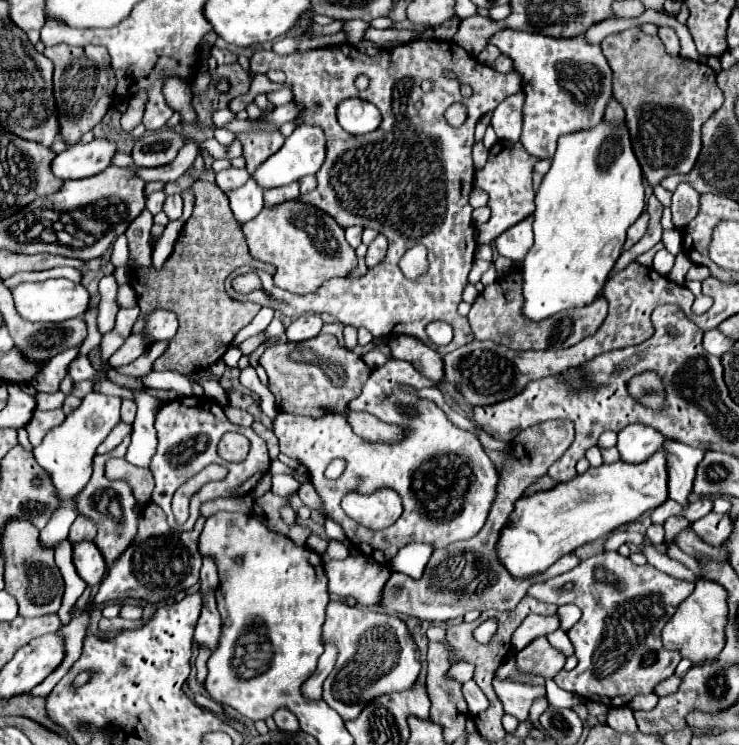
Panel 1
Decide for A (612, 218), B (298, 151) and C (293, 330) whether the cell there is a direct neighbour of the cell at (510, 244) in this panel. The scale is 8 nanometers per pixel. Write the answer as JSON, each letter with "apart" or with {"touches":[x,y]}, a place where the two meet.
{"A":{"touches":[533,236]},"B":"apart","C":"apart"}

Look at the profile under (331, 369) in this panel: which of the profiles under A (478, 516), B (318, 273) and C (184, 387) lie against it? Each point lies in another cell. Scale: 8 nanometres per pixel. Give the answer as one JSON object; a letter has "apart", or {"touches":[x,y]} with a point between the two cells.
{"A":{"touches":[311,416]},"B":"apart","C":"apart"}

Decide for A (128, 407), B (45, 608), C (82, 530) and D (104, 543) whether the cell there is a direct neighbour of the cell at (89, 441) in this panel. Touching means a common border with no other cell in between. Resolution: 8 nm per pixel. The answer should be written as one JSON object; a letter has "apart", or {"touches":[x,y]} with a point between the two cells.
{"A":{"touches":[120,409]},"B":{"touches":[38,541]},"C":{"touches":[70,527]},"D":{"touches":[84,487]}}

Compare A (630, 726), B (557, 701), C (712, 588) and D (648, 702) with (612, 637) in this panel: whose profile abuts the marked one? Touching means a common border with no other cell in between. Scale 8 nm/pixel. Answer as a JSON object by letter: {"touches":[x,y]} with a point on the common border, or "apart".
{"A":{"touches":[619,706]},"B":{"touches":[567,690]},"C":{"touches":[668,620]},"D":{"touches":[640,694]}}

